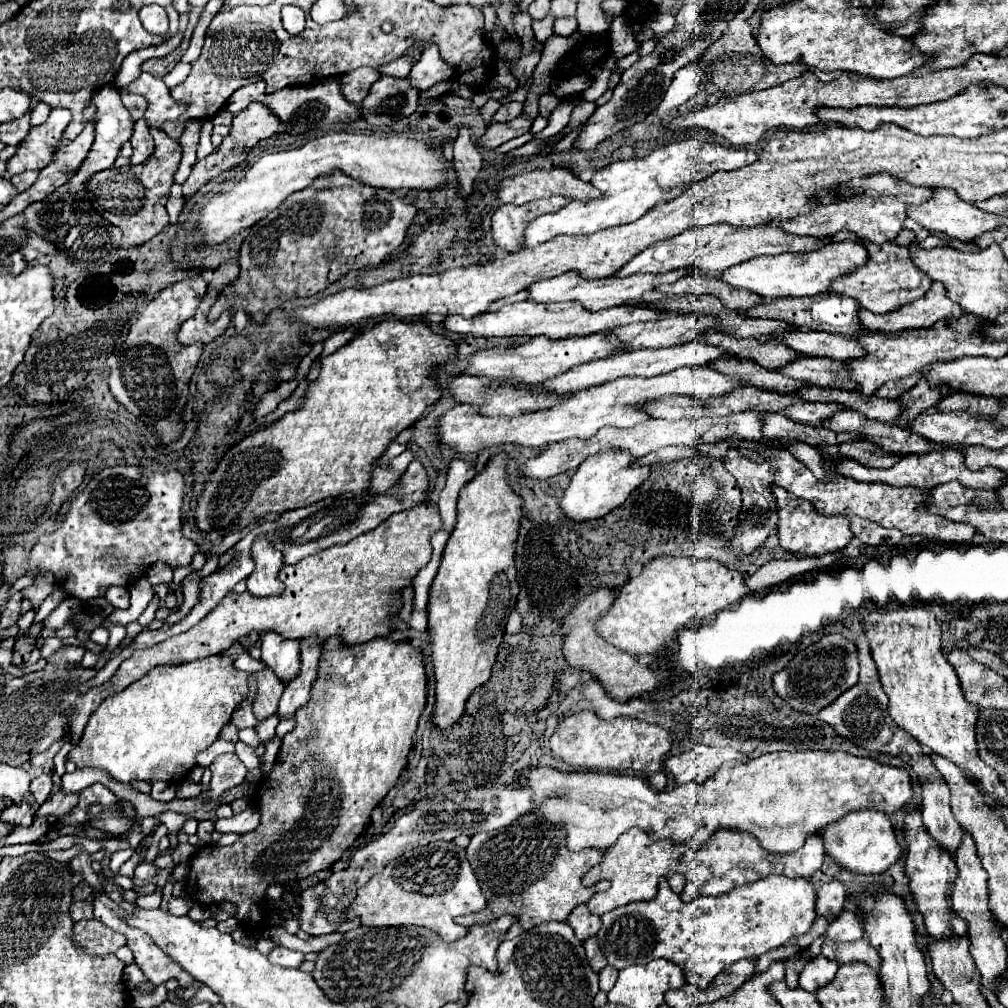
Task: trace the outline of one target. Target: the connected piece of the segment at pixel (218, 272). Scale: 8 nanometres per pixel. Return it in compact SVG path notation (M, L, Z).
M230 258L224 264L220 264L216 270L212 270L214 276L210 276L210 284L220 292L226 284L230 284L238 276L238 260Z

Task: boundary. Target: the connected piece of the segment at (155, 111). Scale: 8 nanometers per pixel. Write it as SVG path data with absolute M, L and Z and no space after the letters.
M148 72L140 75L130 86L124 86L124 90L146 96L148 106L145 120L148 120L152 128L162 128L164 122L176 122L178 116L184 112L184 104L172 100L166 84Z

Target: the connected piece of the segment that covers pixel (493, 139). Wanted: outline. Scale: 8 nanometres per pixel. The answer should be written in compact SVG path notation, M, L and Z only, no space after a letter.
M518 116L510 122L504 122L504 124L498 124L498 122L492 122L488 132L484 134L484 138L480 138L480 146L486 146L486 148L496 148L512 138L518 138L526 132L530 132L530 126L532 126L532 118L530 116Z

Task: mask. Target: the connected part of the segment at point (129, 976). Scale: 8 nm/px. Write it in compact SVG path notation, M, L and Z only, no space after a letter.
M128 964L126 968L124 968L124 978L126 978L126 982L128 984L140 984L140 982L144 982L144 974L142 972L138 972L140 968L136 966L136 964Z

